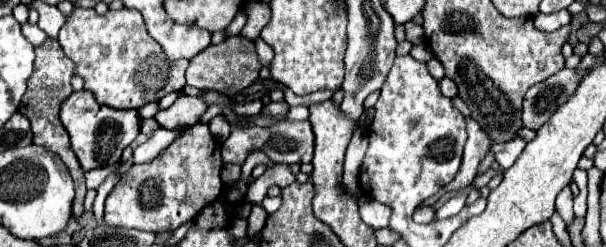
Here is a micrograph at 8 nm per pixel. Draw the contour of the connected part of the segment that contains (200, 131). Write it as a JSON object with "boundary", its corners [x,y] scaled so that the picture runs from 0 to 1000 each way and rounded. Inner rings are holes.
{"boundary":[[[317,506],[300,555],[294,555],[281,595],[274,595],[254,652],[238,668],[218,668],[198,725],[198,741],[185,765],[185,781],[175,806],[172,838],[172,895],[182,919],[205,919],[205,927],[234,927],[234,935],[290,935],[297,911],[317,895],[340,830],[347,830],[353,806],[366,781],[366,636],[363,636],[363,587],[343,530],[343,506]]]}

